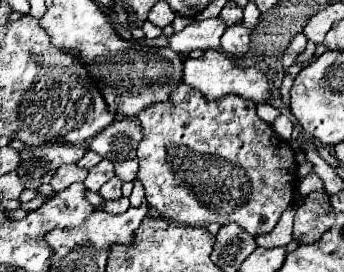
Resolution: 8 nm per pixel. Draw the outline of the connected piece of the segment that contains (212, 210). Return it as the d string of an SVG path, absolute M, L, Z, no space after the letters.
M180 83L168 103L156 103L142 109L138 115L144 139L138 145L140 171L138 179L144 185L148 203L164 217L184 223L206 227L210 223L228 225L236 223L248 235L258 237L270 233L282 211L294 199L294 171L296 159L290 141L278 137L274 129L256 115L256 103L242 97L222 97L208 101L198 89Z

